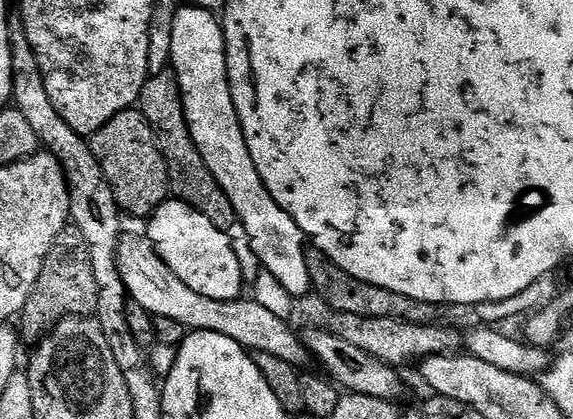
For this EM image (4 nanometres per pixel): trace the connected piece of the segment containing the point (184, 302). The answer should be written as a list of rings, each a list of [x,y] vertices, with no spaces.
[[[124,234],[117,249],[117,265],[121,273],[121,281],[125,281],[128,296],[141,305],[155,318],[169,318],[179,321],[188,332],[212,331],[221,333],[221,337],[229,337],[237,341],[249,353],[264,351],[273,353],[273,357],[281,357],[281,361],[289,361],[296,365],[308,358],[309,352],[290,326],[288,320],[277,317],[277,313],[269,313],[265,305],[261,305],[254,297],[240,297],[229,301],[217,301],[213,297],[201,297],[201,293],[193,293],[163,258],[157,253],[150,238],[139,235]]]

